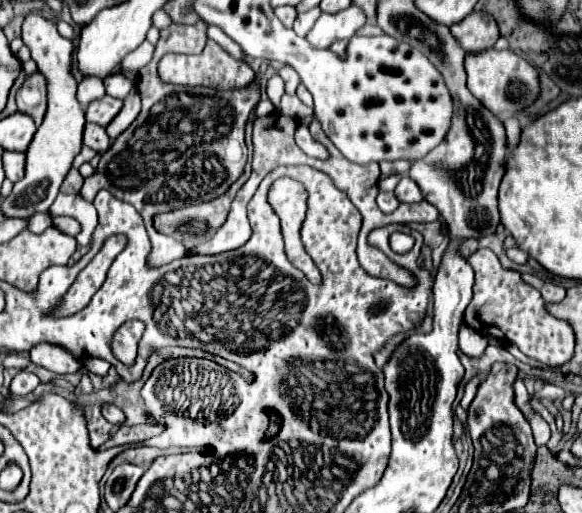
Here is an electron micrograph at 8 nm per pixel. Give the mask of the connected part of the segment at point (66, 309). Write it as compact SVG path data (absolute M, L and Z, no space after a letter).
M113 235L109 237L99 253L93 257L93 261L77 275L75 283L71 285L71 289L65 293L63 300L54 313L57 317L69 317L82 310L91 301L91 297L99 291L99 287L103 285L107 271L111 267L111 263L115 261L117 253L125 249L125 237L123 235Z

